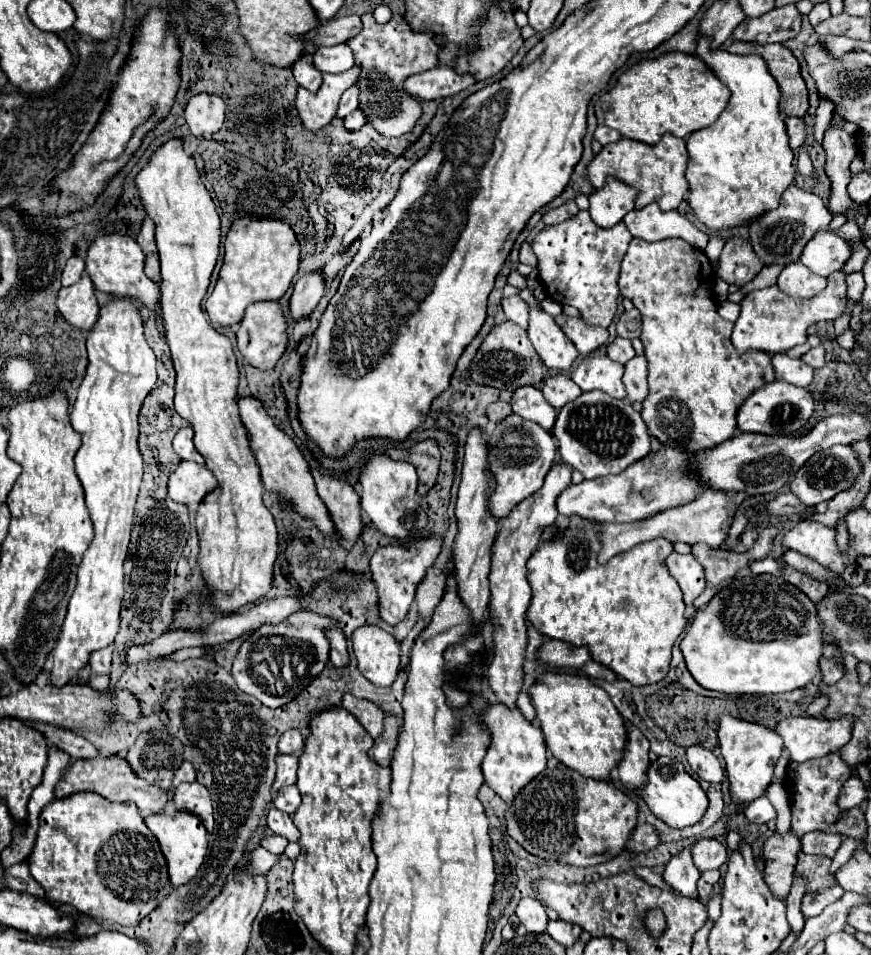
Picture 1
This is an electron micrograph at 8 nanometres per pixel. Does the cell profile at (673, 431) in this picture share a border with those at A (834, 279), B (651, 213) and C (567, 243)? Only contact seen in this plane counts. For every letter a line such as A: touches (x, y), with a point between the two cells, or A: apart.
A: touches (748, 349)
B: touches (670, 237)
C: touches (620, 267)

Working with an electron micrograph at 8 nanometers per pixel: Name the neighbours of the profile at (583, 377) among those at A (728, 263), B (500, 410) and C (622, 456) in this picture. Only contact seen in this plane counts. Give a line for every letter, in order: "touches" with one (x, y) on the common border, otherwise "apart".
A: apart
B: apart
C: touches (604, 393)

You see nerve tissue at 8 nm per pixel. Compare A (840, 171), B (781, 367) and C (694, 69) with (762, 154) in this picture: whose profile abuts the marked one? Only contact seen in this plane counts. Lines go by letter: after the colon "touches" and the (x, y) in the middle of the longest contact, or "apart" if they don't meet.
A: apart
B: apart
C: touches (723, 83)

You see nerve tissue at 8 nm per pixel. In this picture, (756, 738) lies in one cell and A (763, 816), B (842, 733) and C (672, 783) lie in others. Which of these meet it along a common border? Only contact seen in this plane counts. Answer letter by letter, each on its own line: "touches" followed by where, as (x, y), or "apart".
A: touches (753, 800)
B: touches (781, 737)
C: apart

